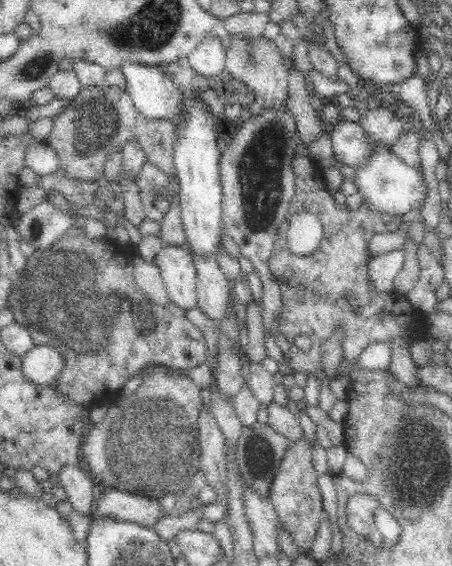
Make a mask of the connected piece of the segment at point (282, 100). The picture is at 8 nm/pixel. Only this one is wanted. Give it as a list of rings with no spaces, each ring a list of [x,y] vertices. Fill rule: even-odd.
[[[241,35],[230,36],[229,48],[226,51],[226,65],[224,70],[245,83],[249,89],[253,90],[255,96],[262,97],[265,110],[272,110],[273,107],[287,107],[288,76],[291,74],[284,64],[284,59],[280,56],[280,51],[273,41],[267,40],[264,35],[250,40]]]

